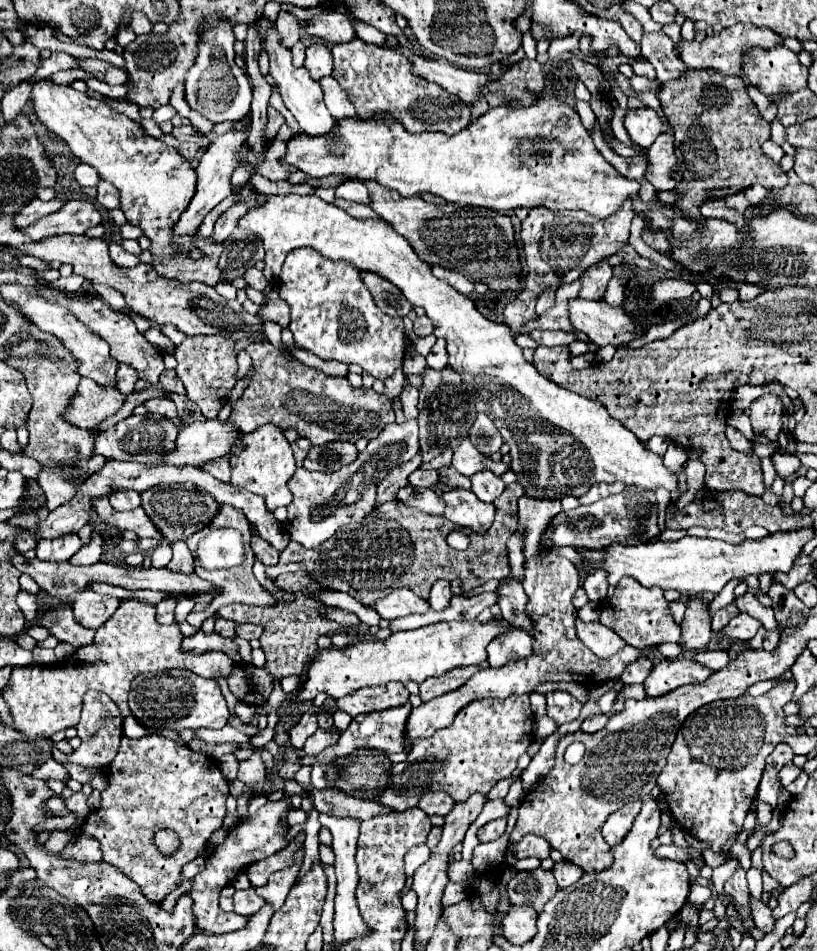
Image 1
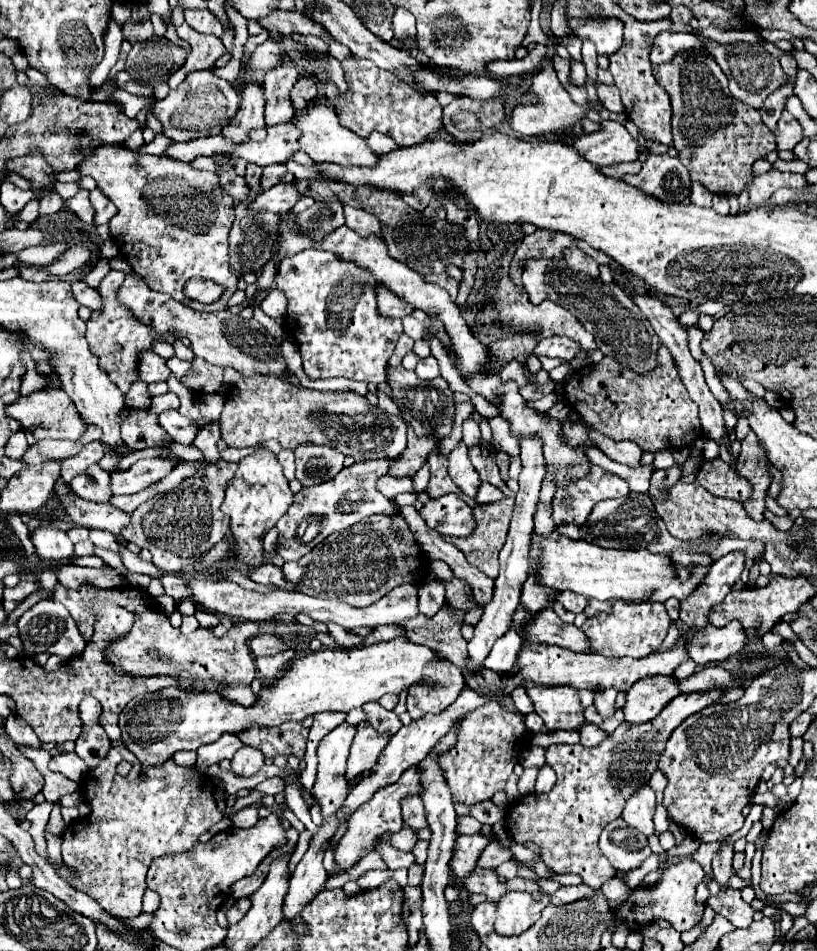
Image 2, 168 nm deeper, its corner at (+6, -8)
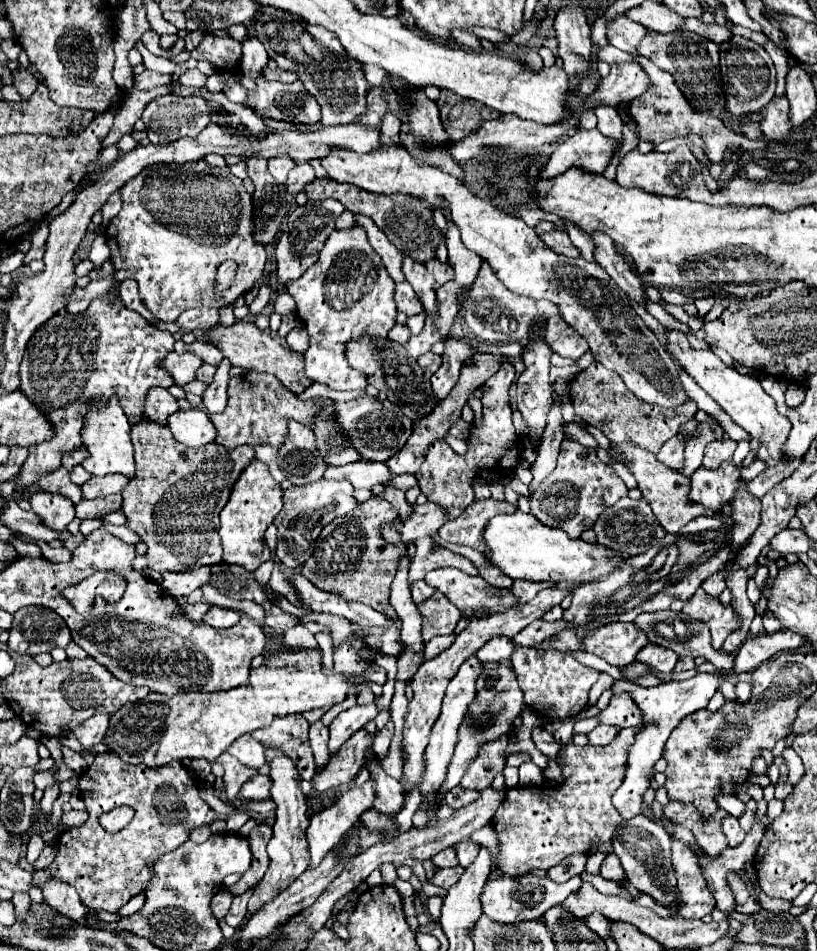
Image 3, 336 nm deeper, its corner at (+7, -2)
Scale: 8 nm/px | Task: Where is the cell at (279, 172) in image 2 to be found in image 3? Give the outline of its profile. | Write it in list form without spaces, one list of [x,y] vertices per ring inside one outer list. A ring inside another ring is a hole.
[[[273,157],[269,159],[269,173],[279,181],[279,183],[285,183],[287,179],[287,173],[295,167],[295,163],[289,159],[289,157]]]

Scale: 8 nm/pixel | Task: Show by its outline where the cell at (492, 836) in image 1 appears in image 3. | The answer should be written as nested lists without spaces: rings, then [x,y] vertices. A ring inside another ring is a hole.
[[[447,847],[447,849],[443,849],[441,853],[437,853],[435,857],[433,857],[433,863],[437,865],[437,867],[455,867],[459,861],[457,861],[457,853],[455,853],[455,847]]]

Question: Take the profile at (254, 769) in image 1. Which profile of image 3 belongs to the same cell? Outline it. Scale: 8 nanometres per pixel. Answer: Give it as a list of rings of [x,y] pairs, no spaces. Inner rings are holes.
[[[249,735],[239,737],[237,741],[233,741],[233,745],[229,745],[227,751],[229,751],[235,759],[239,759],[245,767],[255,767],[255,769],[259,769],[259,767],[265,765],[265,747],[263,747],[259,741],[251,739]]]

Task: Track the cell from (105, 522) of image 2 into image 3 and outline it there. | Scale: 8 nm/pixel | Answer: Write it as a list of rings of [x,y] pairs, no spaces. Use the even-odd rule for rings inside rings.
[[[59,467],[59,469],[53,471],[51,475],[43,477],[43,479],[39,481],[39,485],[41,485],[41,489],[45,489],[45,491],[49,491],[49,493],[57,493],[57,495],[63,495],[63,497],[71,499],[73,505],[77,505],[79,501],[83,501],[83,497],[81,497],[81,487],[75,485],[75,483],[71,483],[69,473],[67,473],[65,467]]]

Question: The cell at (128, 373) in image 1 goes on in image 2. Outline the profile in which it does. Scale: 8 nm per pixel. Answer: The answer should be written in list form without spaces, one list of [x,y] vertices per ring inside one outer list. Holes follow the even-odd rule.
[[[144,381],[134,383],[134,387],[130,387],[126,399],[126,407],[134,407],[134,409],[150,409],[152,405],[152,395],[148,393],[148,385]]]

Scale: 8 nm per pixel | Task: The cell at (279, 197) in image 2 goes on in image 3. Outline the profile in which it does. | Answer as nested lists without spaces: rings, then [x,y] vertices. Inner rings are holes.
[[[301,163],[295,165],[287,177],[287,193],[289,195],[297,195],[307,183],[311,183],[315,179],[315,171],[309,163]]]

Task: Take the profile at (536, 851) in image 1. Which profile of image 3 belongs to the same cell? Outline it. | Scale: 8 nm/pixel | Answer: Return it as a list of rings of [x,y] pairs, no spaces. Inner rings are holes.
[[[461,841],[455,845],[455,849],[457,849],[457,857],[459,857],[461,867],[469,867],[475,861],[477,849],[481,849],[481,845],[475,841]]]

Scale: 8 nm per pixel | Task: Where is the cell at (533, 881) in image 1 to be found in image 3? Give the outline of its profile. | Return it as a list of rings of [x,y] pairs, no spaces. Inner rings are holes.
[[[461,865],[451,867],[451,869],[439,869],[439,871],[431,877],[431,883],[439,885],[439,887],[443,887],[443,889],[451,889],[451,887],[461,879],[461,873],[463,873],[463,871],[465,871],[465,869],[463,869]]]

